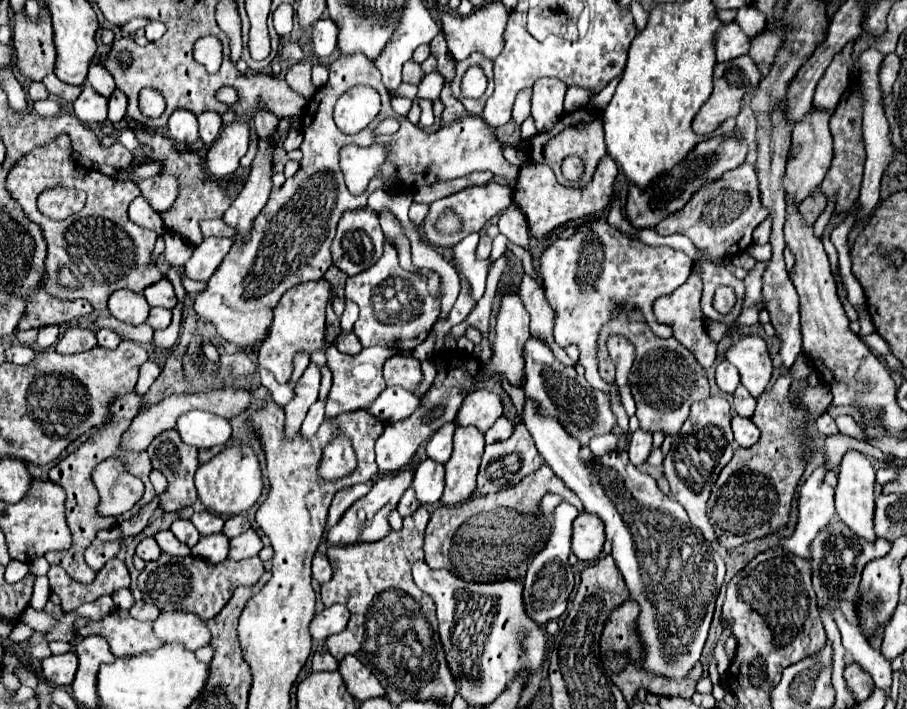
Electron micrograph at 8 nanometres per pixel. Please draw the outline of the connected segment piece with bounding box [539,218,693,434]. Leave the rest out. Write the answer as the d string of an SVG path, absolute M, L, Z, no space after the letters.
M605 218L599 220L583 220L583 224L579 226L579 232L569 238L569 240L557 240L553 244L549 244L549 248L541 254L539 258L539 276L543 280L545 286L545 296L547 302L551 304L551 308L557 310L557 318L555 318L555 342L563 348L567 348L569 344L577 344L581 350L579 356L579 364L585 366L585 380L591 384L593 388L609 394L611 397L611 409L613 416L617 416L617 424L621 426L625 434L629 433L629 416L627 416L620 402L619 393L615 383L605 382L599 374L597 374L597 334L599 328L603 326L603 322L611 320L611 314L615 310L615 306L625 304L625 308L639 308L647 320L647 324L651 326L651 330L659 336L659 338L671 338L673 332L667 324L659 324L655 320L653 314L653 302L659 296L667 296L673 290L677 290L681 284L685 284L685 280L689 278L693 270L693 260L681 252L681 250L673 250L667 246L647 246L639 240L627 238L625 234L621 234L619 230L615 230L613 226L607 224Z

